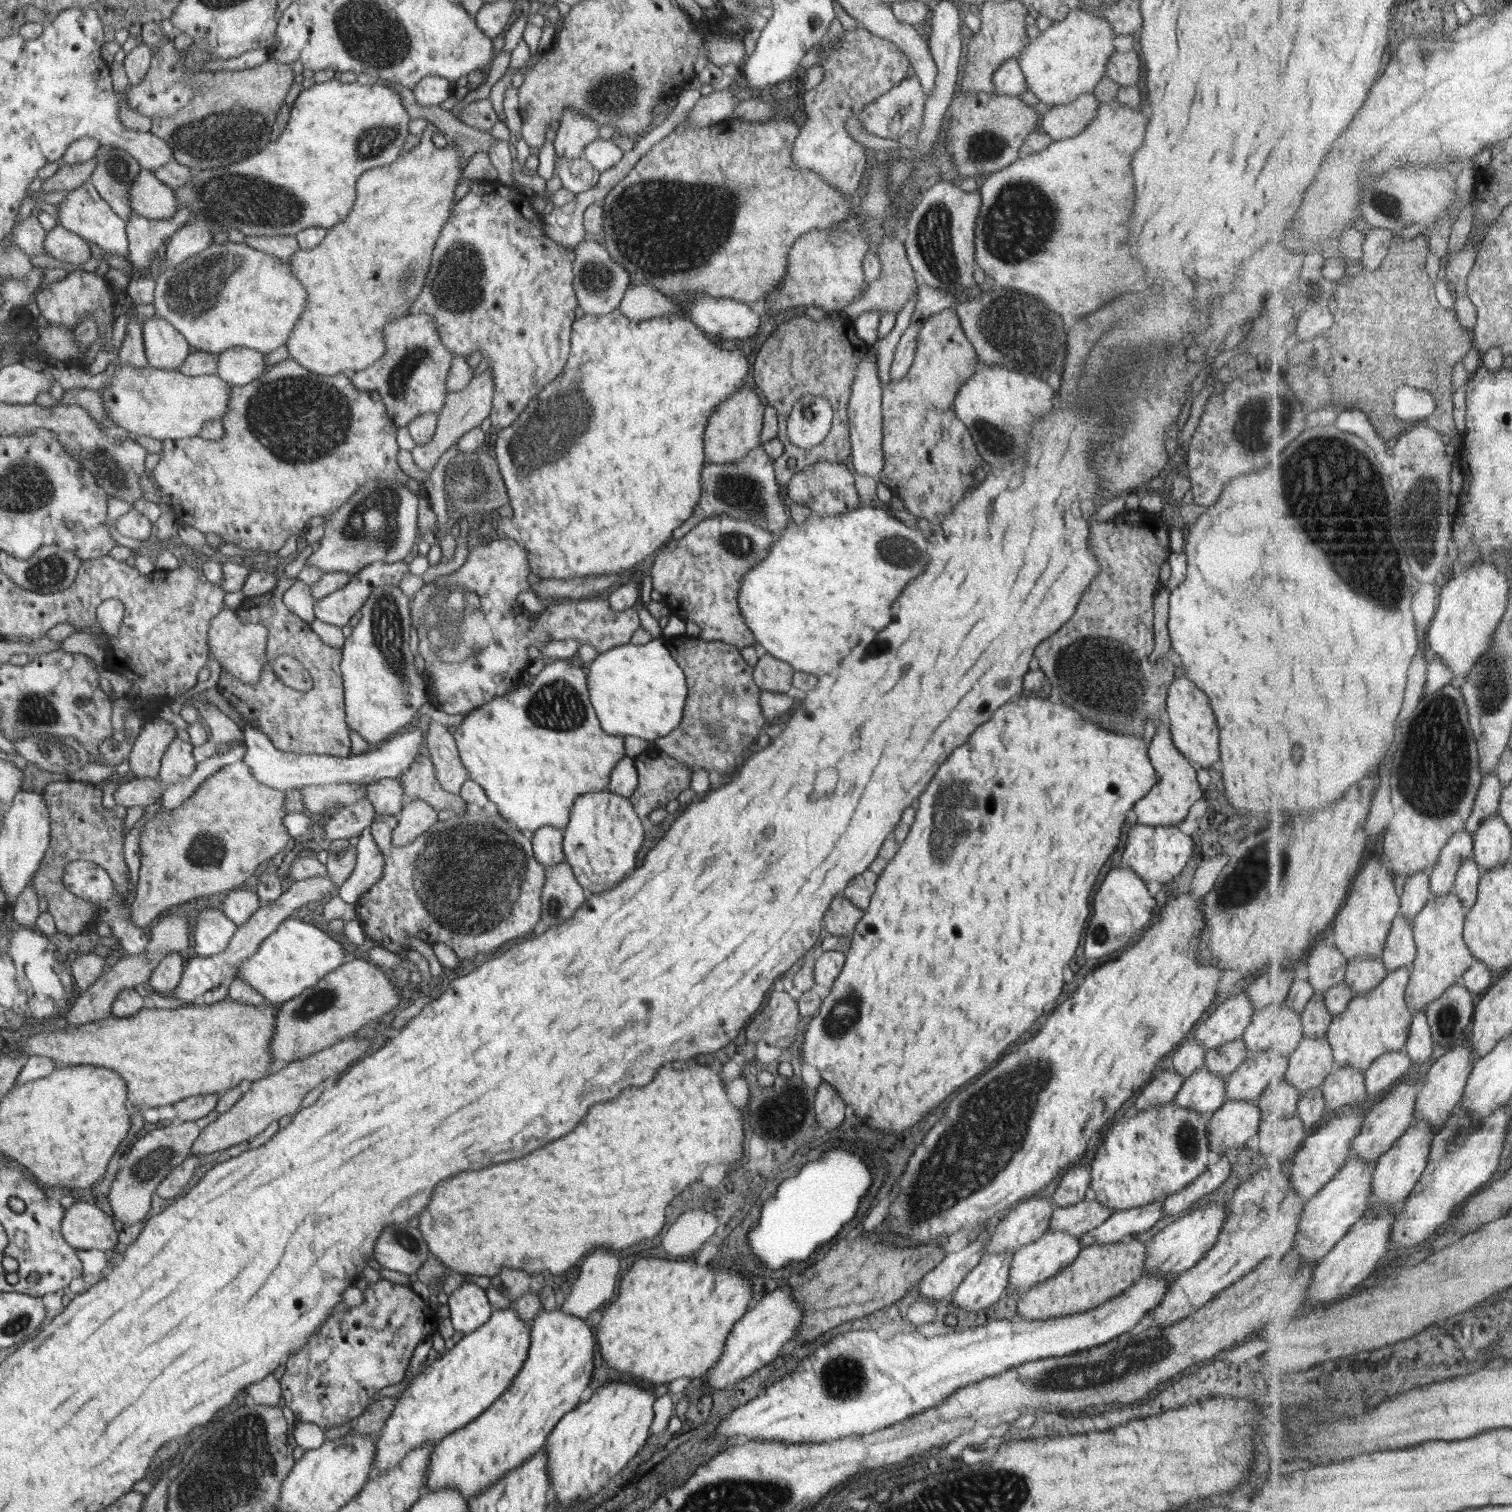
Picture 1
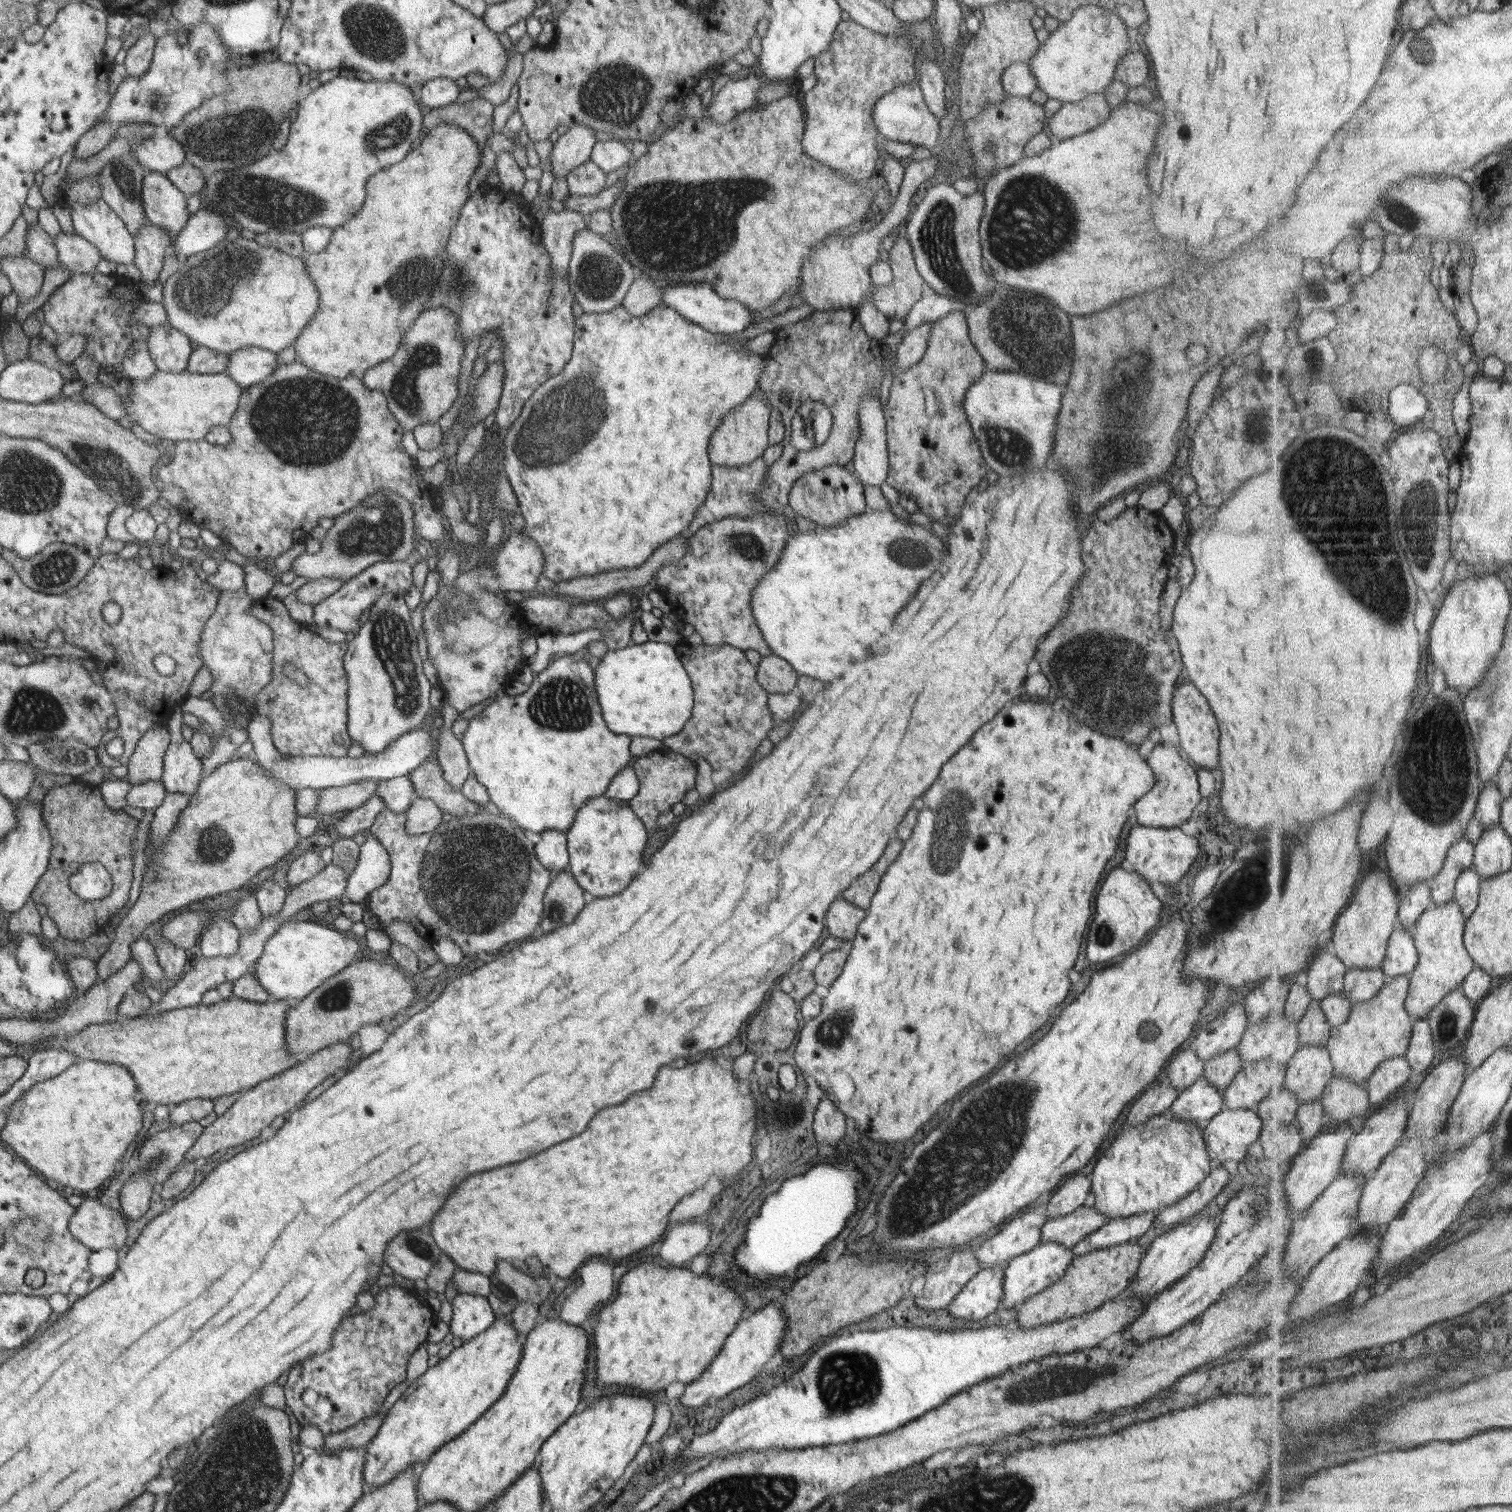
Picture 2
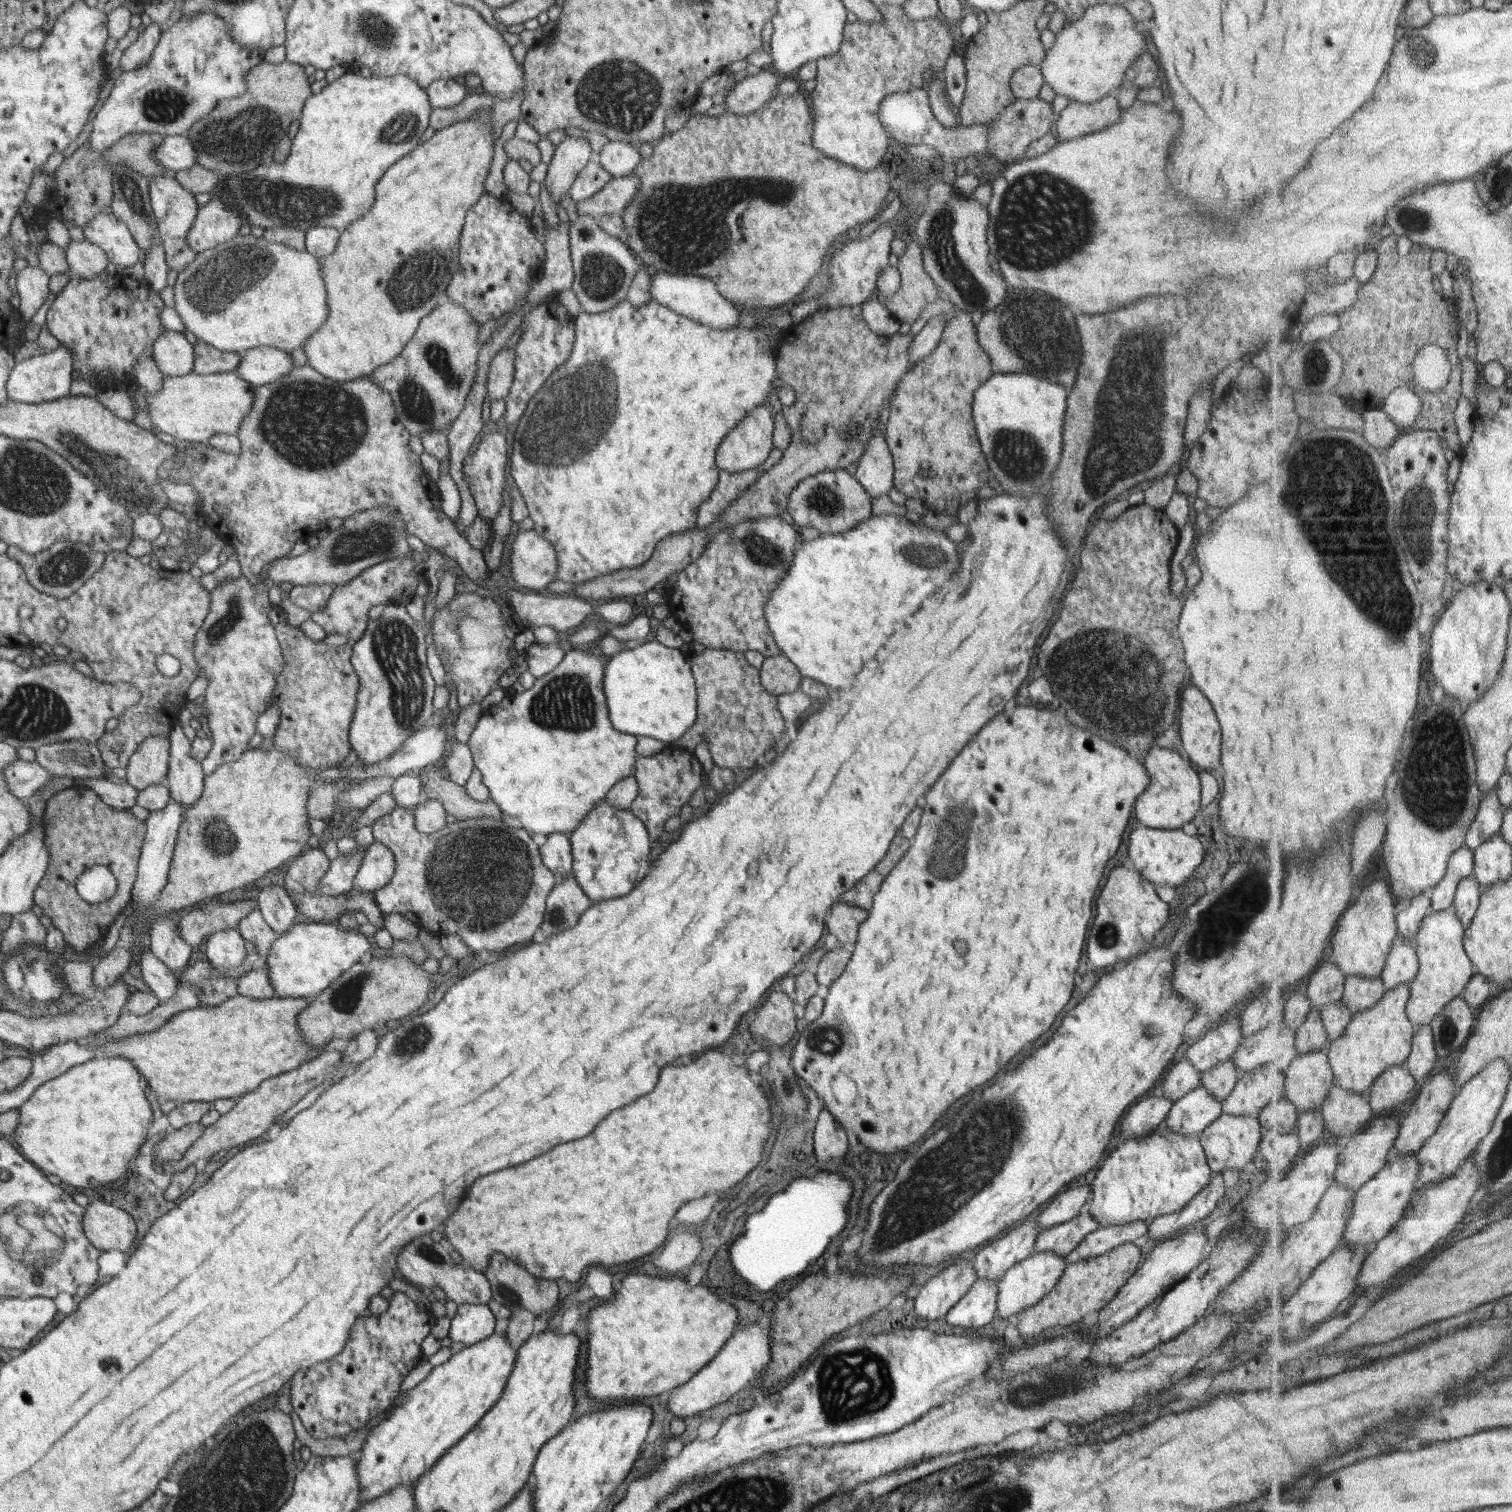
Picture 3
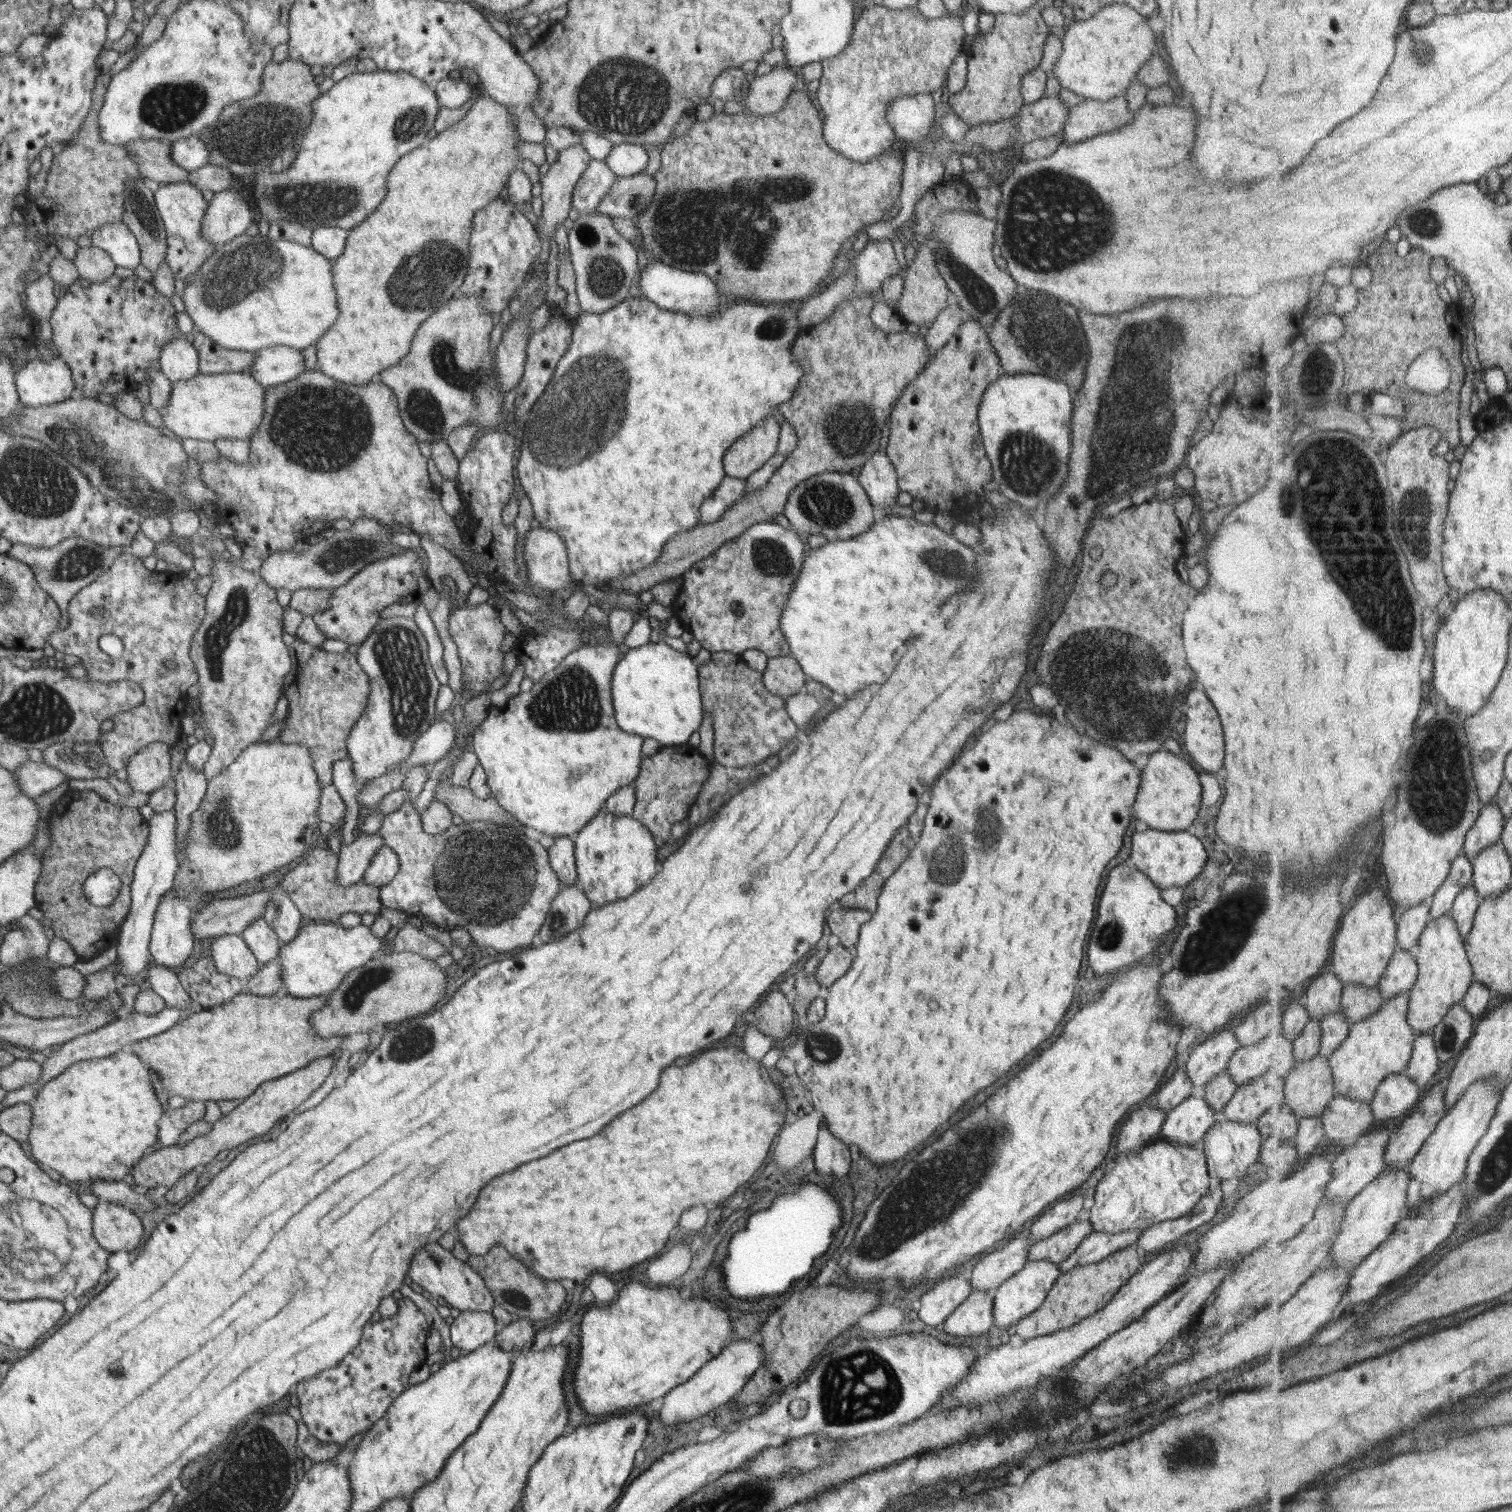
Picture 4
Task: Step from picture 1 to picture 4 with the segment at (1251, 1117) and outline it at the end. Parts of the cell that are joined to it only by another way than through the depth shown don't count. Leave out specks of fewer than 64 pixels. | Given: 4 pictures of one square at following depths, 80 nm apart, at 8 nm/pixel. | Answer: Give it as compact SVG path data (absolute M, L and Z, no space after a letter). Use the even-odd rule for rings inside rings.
M1220 1118L1202 1138L1200 1146L1205 1152L1207 1160L1207 1171L1209 1178L1216 1178L1225 1185L1232 1180L1240 1180L1251 1176L1251 1173L1257 1170L1257 1160L1261 1148L1262 1136L1258 1131L1257 1124L1246 1124L1232 1122Z

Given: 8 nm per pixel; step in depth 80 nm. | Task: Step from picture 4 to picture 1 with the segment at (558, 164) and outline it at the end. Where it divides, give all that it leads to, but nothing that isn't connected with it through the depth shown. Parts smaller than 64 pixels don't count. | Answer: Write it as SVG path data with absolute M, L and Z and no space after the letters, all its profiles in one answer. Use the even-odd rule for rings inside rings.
M564 108L558 121L560 129L553 140L556 158L580 159L585 148L599 138L597 122L575 108Z

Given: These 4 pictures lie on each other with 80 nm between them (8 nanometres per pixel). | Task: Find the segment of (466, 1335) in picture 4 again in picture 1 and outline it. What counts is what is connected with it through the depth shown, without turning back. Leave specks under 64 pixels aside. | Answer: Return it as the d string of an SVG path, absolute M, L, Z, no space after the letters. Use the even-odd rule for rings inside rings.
M466 1282L458 1289L454 1289L446 1309L450 1310L454 1330L463 1332L464 1335L488 1322L493 1312L485 1290L477 1284Z

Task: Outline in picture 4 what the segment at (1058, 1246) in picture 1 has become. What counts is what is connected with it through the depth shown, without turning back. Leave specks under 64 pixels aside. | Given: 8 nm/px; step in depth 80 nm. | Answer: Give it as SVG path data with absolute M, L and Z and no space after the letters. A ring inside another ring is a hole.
M1050 1261L1026 1262L1024 1268L1013 1274L1007 1281L994 1290L993 1324L998 1328L1008 1329L1012 1324L1032 1314L1046 1298L1049 1290L1054 1286L1056 1279L1061 1275L1060 1266Z

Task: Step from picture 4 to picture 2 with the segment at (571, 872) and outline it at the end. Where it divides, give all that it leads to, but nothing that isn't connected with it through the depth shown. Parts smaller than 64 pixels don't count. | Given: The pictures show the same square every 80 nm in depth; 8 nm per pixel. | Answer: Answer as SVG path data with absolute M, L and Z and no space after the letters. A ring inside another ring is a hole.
M543 830L541 840L534 845L537 859L549 871L562 872L569 866L567 834L559 830Z

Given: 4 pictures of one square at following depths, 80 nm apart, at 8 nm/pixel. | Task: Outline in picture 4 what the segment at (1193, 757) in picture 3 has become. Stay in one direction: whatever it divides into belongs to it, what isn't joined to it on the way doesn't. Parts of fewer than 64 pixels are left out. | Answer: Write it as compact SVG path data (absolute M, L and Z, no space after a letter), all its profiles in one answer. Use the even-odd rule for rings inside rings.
M1192 690L1186 702L1184 748L1187 758L1200 764L1206 772L1216 772L1224 760L1224 734L1216 708L1200 690Z

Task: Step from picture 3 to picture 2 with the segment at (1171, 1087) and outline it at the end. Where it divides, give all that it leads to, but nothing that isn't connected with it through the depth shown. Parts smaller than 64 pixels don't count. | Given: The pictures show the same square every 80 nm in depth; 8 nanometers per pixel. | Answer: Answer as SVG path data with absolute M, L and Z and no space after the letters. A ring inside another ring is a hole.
M1191 1048L1176 1053L1168 1066L1168 1082L1179 1093L1192 1086L1203 1076L1204 1062L1200 1060Z

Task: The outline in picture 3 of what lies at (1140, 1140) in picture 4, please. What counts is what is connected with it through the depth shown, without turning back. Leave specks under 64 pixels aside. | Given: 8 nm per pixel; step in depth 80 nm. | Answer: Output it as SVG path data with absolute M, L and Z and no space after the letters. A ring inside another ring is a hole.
M1146 1097L1130 1108L1122 1124L1122 1138L1128 1141L1137 1136L1144 1137L1162 1124L1170 1113L1172 1100L1161 1097Z

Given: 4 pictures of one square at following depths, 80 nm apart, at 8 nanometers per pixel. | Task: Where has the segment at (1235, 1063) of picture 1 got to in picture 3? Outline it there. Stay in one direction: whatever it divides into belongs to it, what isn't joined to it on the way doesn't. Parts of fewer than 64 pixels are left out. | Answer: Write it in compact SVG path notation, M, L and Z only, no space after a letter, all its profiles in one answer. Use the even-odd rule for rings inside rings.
M1232 1057L1226 1062L1221 1062L1205 1070L1201 1075L1201 1085L1208 1090L1213 1097L1222 1102L1232 1092L1238 1079L1237 1066Z

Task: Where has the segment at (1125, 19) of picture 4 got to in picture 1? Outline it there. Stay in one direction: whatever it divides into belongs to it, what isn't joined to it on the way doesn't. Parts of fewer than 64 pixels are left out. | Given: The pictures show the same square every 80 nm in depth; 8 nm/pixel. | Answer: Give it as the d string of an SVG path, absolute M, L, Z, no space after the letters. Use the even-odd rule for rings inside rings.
M1071 10L1064 20L1054 22L1036 39L1031 39L1016 58L1024 71L1028 91L1033 92L1039 102L1053 107L1074 102L1080 95L1092 92L1105 75L1111 54L1116 51L1112 43L1116 35L1113 26L1092 11Z

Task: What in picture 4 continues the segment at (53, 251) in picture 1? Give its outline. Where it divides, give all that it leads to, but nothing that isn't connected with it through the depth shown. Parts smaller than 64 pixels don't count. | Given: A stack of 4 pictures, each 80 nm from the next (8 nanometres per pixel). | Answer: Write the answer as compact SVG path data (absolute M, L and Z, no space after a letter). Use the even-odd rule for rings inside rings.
M79 247L76 259L72 261L79 270L80 276L95 282L106 282L114 275L115 262L102 248Z

